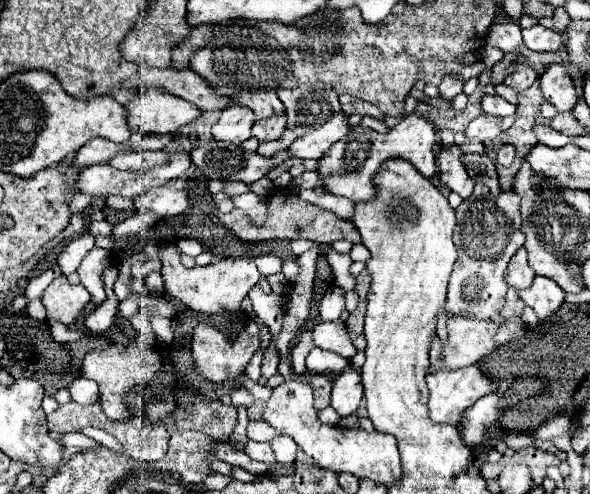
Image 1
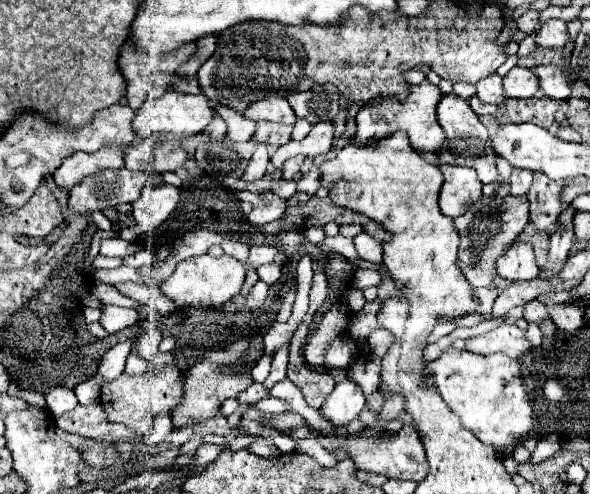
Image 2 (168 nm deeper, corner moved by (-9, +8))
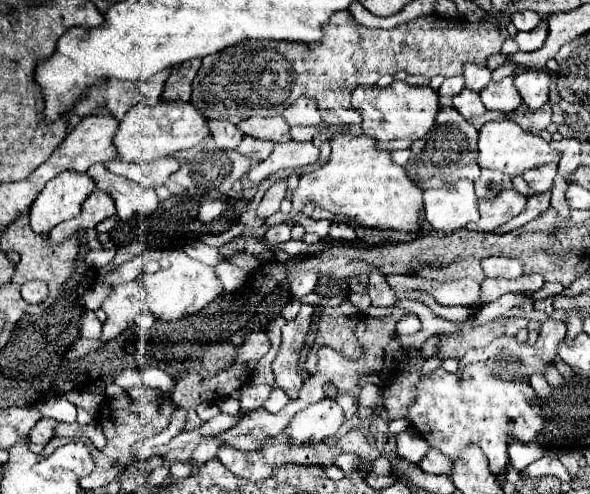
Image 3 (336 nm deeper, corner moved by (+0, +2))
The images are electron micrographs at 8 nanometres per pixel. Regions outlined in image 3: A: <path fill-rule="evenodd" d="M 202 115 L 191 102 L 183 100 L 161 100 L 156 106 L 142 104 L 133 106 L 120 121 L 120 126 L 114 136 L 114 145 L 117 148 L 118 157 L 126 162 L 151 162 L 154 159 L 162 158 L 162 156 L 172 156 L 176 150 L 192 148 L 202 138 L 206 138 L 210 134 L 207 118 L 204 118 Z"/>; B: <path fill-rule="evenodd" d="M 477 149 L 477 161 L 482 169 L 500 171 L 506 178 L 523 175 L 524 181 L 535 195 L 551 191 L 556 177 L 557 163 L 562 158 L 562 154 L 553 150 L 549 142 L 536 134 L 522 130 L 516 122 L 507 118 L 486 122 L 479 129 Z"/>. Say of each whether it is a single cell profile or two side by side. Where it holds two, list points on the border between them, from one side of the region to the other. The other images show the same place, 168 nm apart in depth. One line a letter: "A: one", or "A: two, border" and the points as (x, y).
A: one
B: two, border (556, 163), (545, 163), (541, 166), (530, 168), (522, 174)

